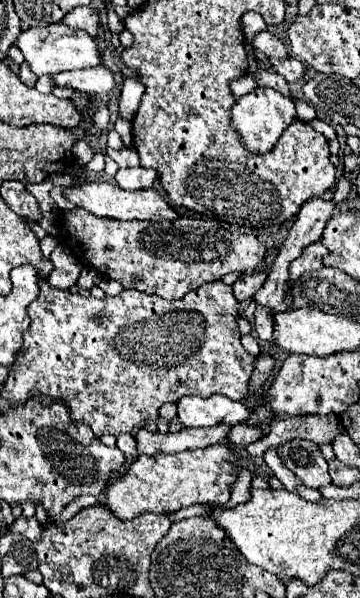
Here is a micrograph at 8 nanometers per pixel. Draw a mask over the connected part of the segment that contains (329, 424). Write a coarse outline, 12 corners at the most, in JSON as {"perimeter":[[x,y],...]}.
{"perimeter":[[334,414],[274,418],[270,434],[246,448],[252,462],[270,446],[304,438],[316,444],[340,434]]}

